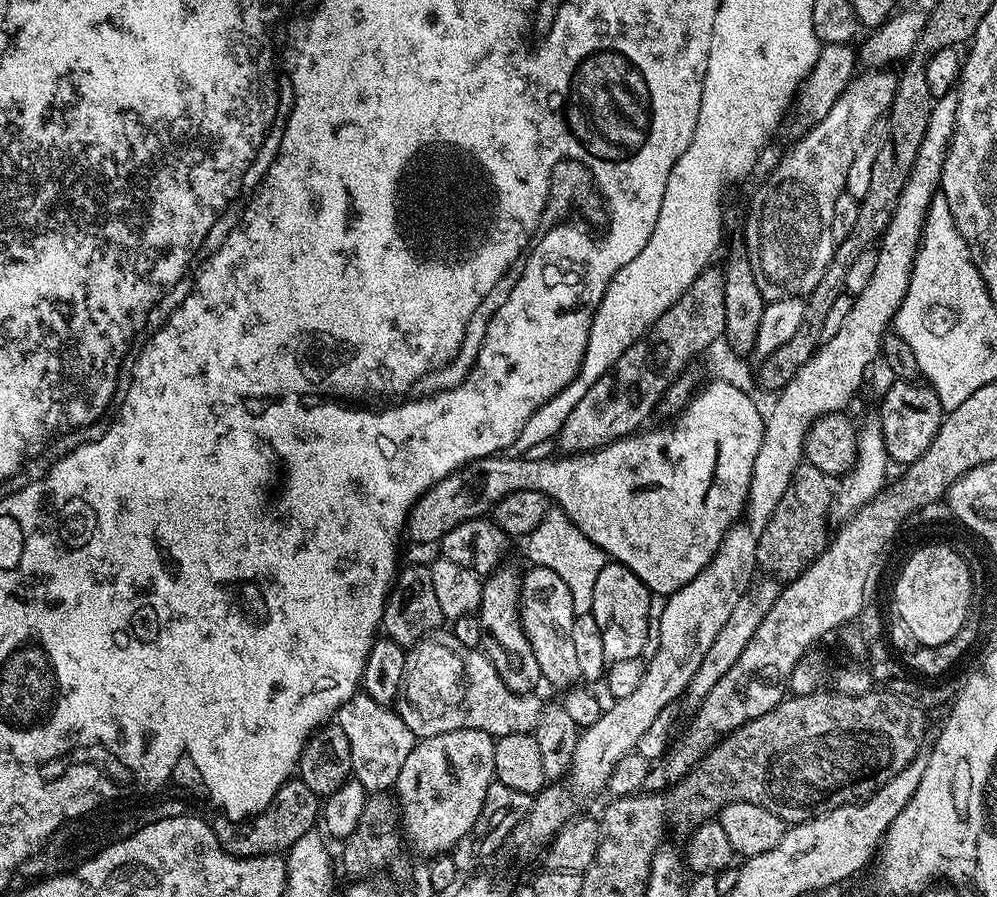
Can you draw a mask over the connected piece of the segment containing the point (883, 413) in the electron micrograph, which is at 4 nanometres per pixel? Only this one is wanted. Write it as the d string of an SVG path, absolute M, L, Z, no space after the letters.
M893 379L891 383L878 409L882 442L886 442L888 459L893 465L907 466L930 450L930 442L934 442L934 434L938 434L946 413L942 402L938 402L938 394L926 382Z

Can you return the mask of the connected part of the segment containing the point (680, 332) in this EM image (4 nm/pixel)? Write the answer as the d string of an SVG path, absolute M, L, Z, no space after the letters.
M709 266L686 286L686 294L662 314L652 324L651 328L644 333L644 337L635 340L632 345L624 351L622 358L590 390L586 390L585 396L579 400L578 406L570 410L570 418L562 426L558 437L560 452L564 454L579 454L582 452L592 452L595 448L604 448L607 444L614 443L615 440L621 440L623 436L631 436L643 429L649 423L648 419L655 413L660 405L663 396L669 386L679 377L687 368L692 359L703 354L707 347L715 339L723 337L724 327L726 326L726 294L724 293L724 274L719 267Z

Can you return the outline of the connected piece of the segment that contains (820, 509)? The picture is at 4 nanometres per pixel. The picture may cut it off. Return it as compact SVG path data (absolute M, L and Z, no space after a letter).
M802 462L794 470L790 486L786 486L786 494L782 494L782 502L778 502L756 551L757 565L768 571L765 573L774 574L777 581L795 580L825 547L830 528L828 532L824 519L834 504L834 488L828 484L829 477L810 463Z

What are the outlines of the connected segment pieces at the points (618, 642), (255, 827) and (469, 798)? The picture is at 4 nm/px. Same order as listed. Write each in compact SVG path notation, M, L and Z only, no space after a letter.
M605 562L597 580L594 581L594 598L592 599L592 617L594 622L598 622L598 630L602 630L602 650L606 650L606 658L617 664L623 660L634 660L641 655L640 651L644 647L647 649L650 644L650 628L648 623L653 623L654 608L652 612L653 593L648 591L648 587L626 566L615 562Z
M299 778L287 780L274 794L270 806L257 816L250 816L247 820L230 820L227 816L217 815L217 820L211 821L214 834L218 842L231 856L275 856L287 853L302 838L302 834L313 831L317 827L318 817L322 812L321 797L306 786Z
M469 728L417 739L394 785L398 824L403 839L408 844L412 843L413 853L425 858L451 853L458 838L474 826L482 812L486 790L493 784L496 775L495 749L496 740L490 734Z

